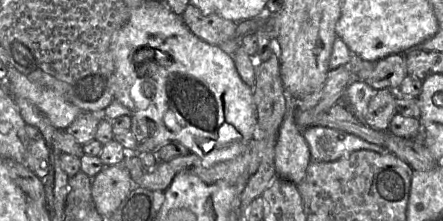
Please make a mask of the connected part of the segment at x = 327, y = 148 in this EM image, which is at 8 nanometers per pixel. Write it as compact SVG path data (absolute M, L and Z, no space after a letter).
M313 126L302 129L308 144L312 161L332 162L358 150L377 153L388 152L385 147L370 143L352 133L327 126Z

